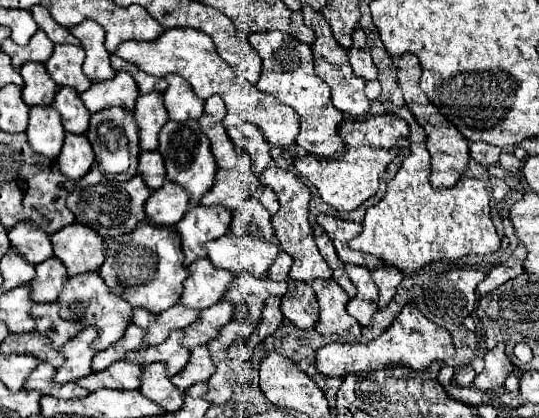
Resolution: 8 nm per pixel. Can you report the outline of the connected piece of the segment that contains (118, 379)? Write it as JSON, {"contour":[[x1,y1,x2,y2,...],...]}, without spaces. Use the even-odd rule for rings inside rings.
{"contour":[[118,361,112,363,108,369,100,371,100,373,92,373,88,377,78,379,76,383,84,389,88,389,90,393,96,389,136,389,138,387,138,375,142,375,142,367,134,365,134,363,126,363,126,361]]}

